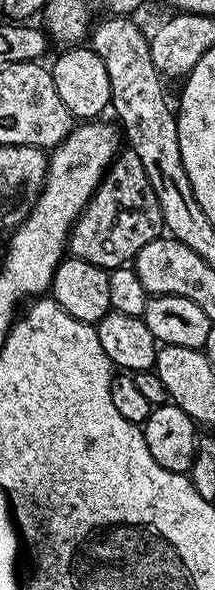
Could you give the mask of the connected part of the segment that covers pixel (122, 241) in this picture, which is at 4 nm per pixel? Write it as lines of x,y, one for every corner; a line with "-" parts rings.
119,161
103,176
103,182
80,211
71,228
69,251
76,259
84,259
104,269
114,269
130,264
136,253
149,245
149,241
160,238
163,230
157,193
153,193
149,177
145,177
138,166
130,167

